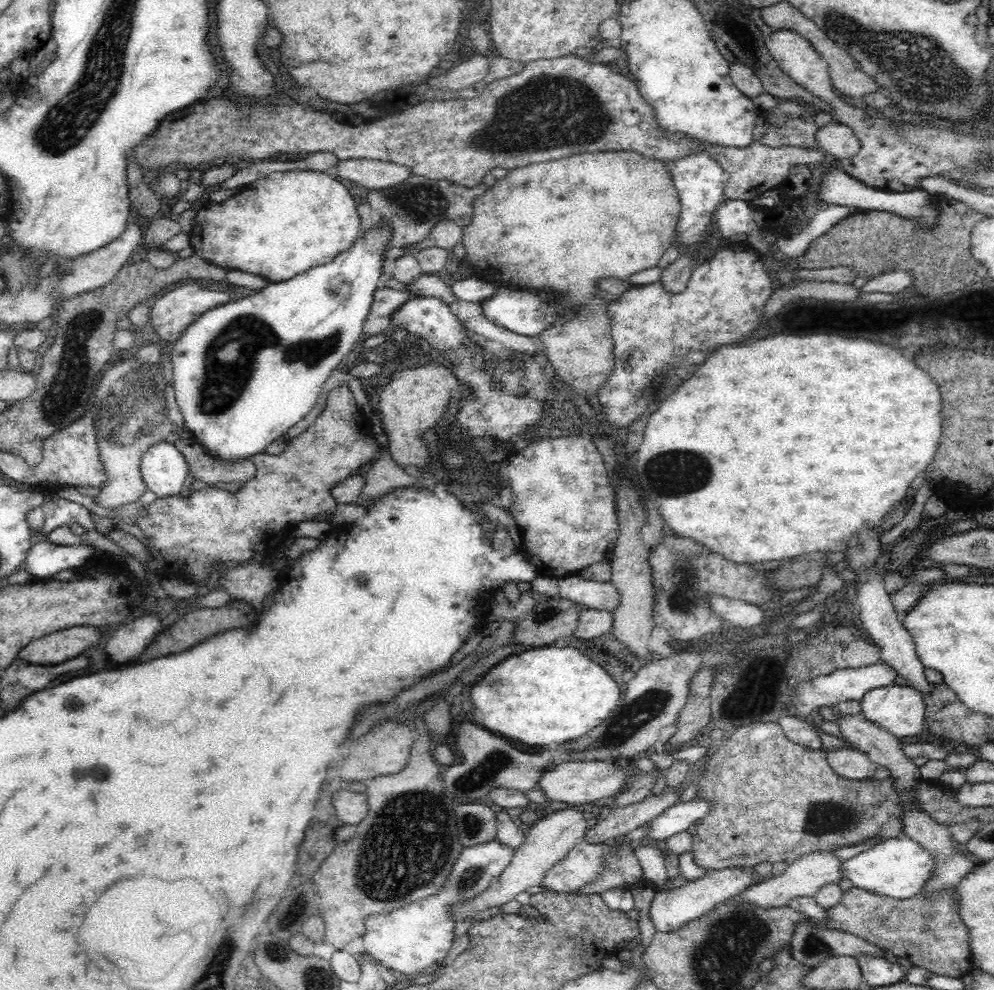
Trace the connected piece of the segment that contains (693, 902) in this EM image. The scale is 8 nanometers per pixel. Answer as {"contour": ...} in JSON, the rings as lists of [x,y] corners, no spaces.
{"contour":[[[752,867],[709,871],[702,878],[690,881],[686,886],[670,891],[657,890],[652,898],[649,911],[651,924],[658,932],[669,933],[680,930],[682,926],[686,926],[691,921],[697,920],[698,917],[711,912],[717,905],[736,897],[737,893],[744,892],[752,882],[752,873]]]}

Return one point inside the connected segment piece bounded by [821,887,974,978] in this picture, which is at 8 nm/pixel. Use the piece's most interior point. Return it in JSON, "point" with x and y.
{"point":[928,932]}

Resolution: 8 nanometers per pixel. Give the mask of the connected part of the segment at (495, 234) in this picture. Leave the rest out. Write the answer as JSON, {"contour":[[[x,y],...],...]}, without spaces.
{"contour":[[[610,150],[608,152],[596,151],[594,152],[594,154],[586,152],[574,154],[568,157],[558,158],[552,161],[534,163],[528,166],[518,166],[514,169],[508,169],[507,174],[502,178],[496,179],[495,183],[485,191],[484,195],[476,196],[476,198],[472,200],[472,220],[470,220],[470,224],[468,224],[468,226],[462,227],[462,238],[460,240],[460,243],[464,245],[463,260],[468,261],[469,267],[471,268],[475,276],[482,278],[482,280],[484,281],[491,282],[496,287],[504,287],[507,289],[514,288],[519,290],[526,289],[530,291],[536,291],[539,293],[551,294],[551,296],[554,297],[554,299],[558,297],[560,301],[565,302],[562,304],[562,306],[560,306],[560,310],[557,310],[556,306],[556,318],[554,318],[554,322],[552,322],[551,326],[548,326],[548,329],[542,330],[542,332],[538,334],[538,340],[540,342],[540,345],[543,346],[542,350],[544,354],[546,354],[548,361],[554,368],[556,374],[558,374],[558,376],[560,376],[564,384],[568,386],[568,390],[570,390],[570,392],[574,392],[574,396],[578,396],[581,399],[585,399],[589,404],[587,400],[589,397],[595,397],[596,400],[598,400],[597,392],[599,391],[600,386],[604,384],[605,380],[611,375],[611,372],[615,367],[615,355],[613,354],[614,342],[613,338],[611,338],[611,318],[609,318],[609,314],[607,314],[607,306],[609,300],[603,298],[603,296],[600,296],[598,292],[596,292],[596,284],[598,284],[598,280],[602,280],[602,278],[620,278],[620,280],[628,280],[630,276],[636,274],[637,272],[656,267],[658,265],[658,262],[660,262],[659,258],[662,258],[662,254],[664,254],[664,252],[666,252],[666,250],[668,250],[668,248],[672,246],[672,241],[676,234],[676,225],[680,218],[680,211],[680,196],[679,194],[677,194],[676,187],[673,185],[673,178],[671,177],[671,174],[669,174],[669,170],[667,169],[666,164],[662,161],[648,160],[645,156],[642,156],[637,151]]]}

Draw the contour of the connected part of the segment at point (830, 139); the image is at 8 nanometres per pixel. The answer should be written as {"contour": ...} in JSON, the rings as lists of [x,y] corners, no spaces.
{"contour":[[[833,121],[817,130],[815,141],[817,148],[842,160],[855,155],[861,147],[861,142],[849,126]]]}

